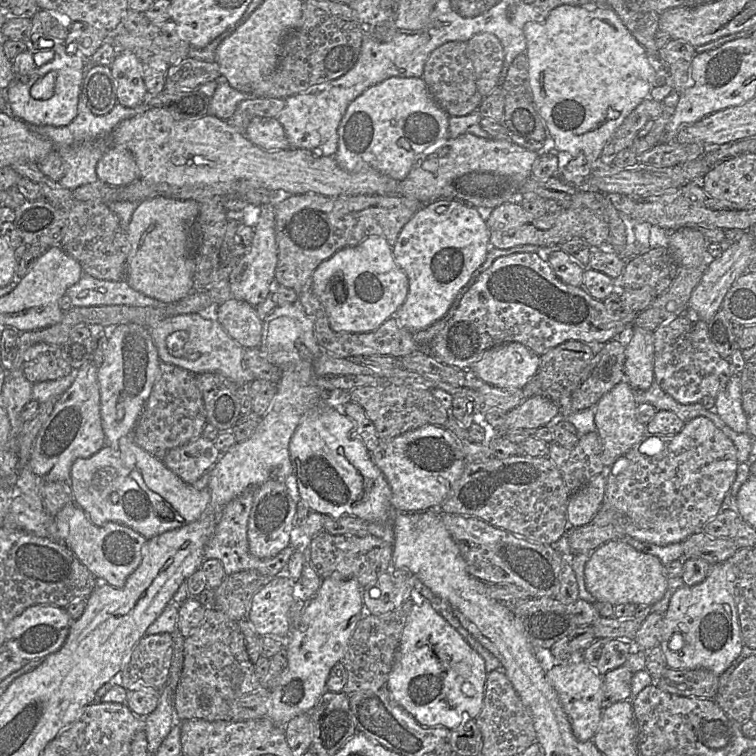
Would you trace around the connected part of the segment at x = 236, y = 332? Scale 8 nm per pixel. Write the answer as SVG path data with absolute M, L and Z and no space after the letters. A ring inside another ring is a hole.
M230 298L217 307L217 319L227 334L243 348L261 346L264 322L258 317L254 306L245 301Z

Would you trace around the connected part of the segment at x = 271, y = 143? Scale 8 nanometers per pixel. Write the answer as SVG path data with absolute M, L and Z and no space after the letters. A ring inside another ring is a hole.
M276 117L253 118L244 134L249 141L265 150L280 151L290 148L284 128Z

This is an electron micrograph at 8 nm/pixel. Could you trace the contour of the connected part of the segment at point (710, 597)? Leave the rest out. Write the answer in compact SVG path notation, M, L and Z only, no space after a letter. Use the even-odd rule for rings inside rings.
M729 561L712 564L706 579L696 585L681 584L670 598L664 613L661 641L667 667L676 670L706 669L720 676L741 654L744 646L735 604L736 575ZM675 635L684 637L680 650L670 649Z

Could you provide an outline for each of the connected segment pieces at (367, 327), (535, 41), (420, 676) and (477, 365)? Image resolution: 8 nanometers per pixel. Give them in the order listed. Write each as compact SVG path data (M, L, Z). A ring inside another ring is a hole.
M371 236L360 243L342 248L314 270L310 290L321 303L330 328L335 332L365 333L380 327L393 317L408 293L408 279L394 260L392 246L384 237ZM340 279L345 300L338 302L332 284Z
M600 2L593 6L560 5L545 21L526 23L524 35L533 102L553 140L553 150L568 152L573 157L585 156L592 171L607 168L600 160L601 151L625 118L649 97L656 65L615 11Z
M425 599L423 603L414 604L408 616L408 620L403 628L401 640L395 655L392 669L387 681L387 689L392 699L408 711L416 721L424 727L446 727L450 731L459 728L467 720L475 720L483 707L487 672L483 658L464 640L459 632L452 627L446 619L437 612L431 603Z
M506 342L483 352L469 369L483 382L501 389L522 389L537 373L540 355L519 342Z

